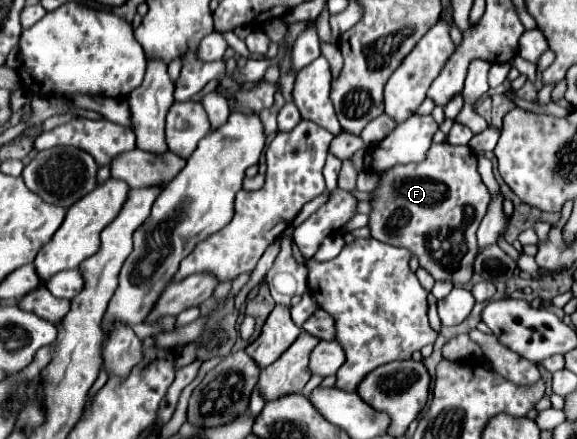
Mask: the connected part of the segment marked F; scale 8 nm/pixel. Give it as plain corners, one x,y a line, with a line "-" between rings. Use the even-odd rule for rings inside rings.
433,143
423,163
397,165
379,173
379,177
381,183
373,191
375,199
371,203
371,235
383,243
407,247
435,279
445,279
445,273
473,273
477,253
475,231
491,201
477,173
475,153
469,147
-
431,239
439,243
437,251
431,251

